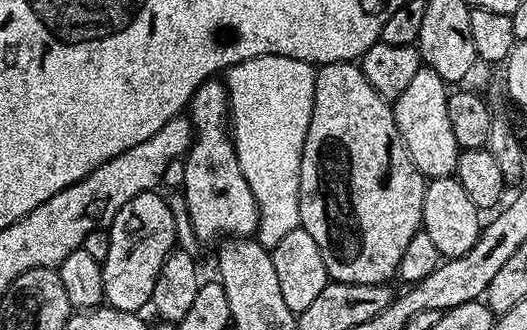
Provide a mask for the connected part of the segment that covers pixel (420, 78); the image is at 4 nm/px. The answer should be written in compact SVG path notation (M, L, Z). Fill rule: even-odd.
M421 65L418 73L410 80L408 87L391 103L392 115L404 146L418 172L425 179L450 178L456 173L460 145L454 140L454 131L450 128L448 115L449 87L429 66Z

